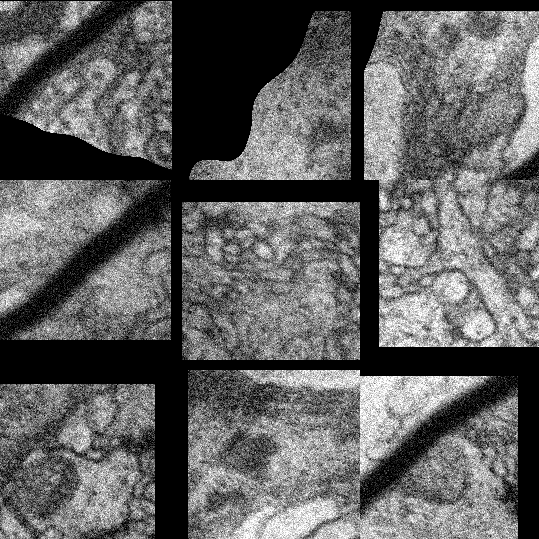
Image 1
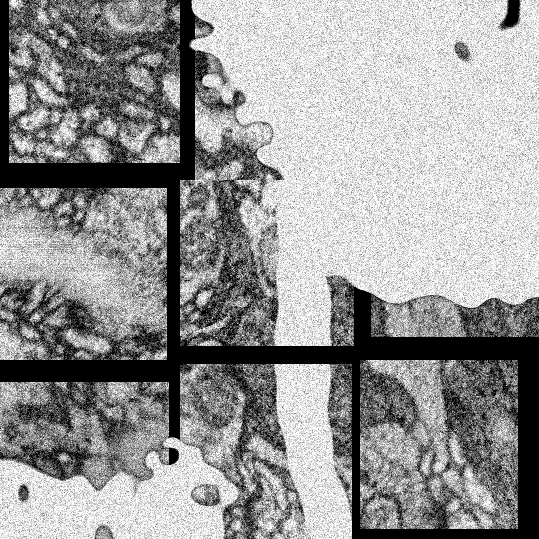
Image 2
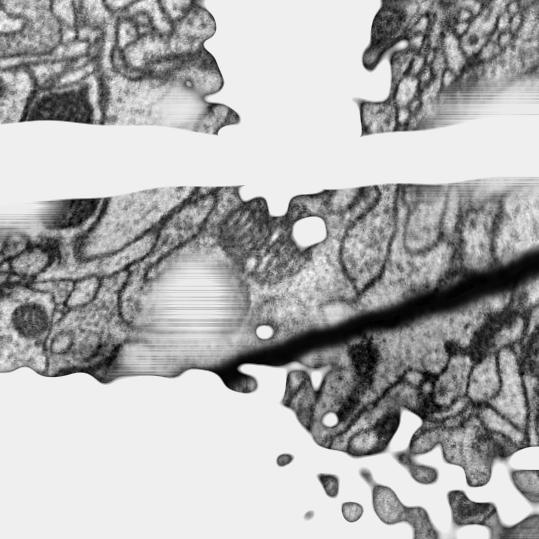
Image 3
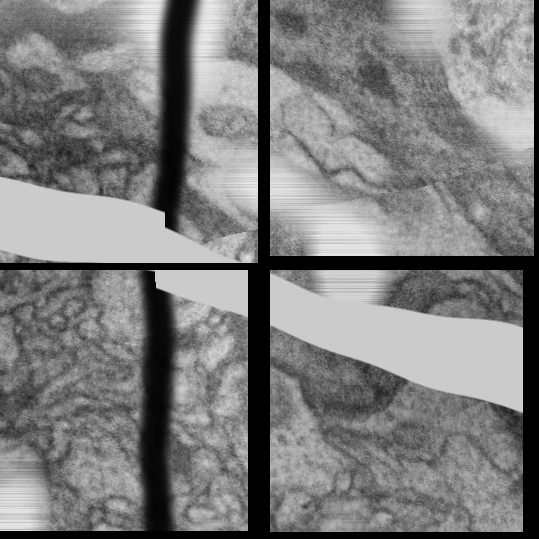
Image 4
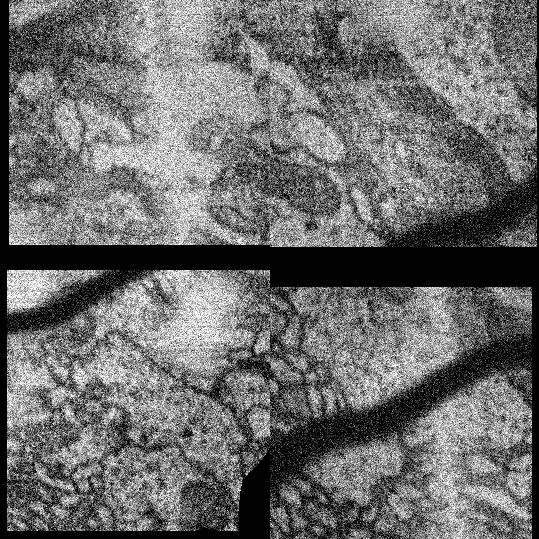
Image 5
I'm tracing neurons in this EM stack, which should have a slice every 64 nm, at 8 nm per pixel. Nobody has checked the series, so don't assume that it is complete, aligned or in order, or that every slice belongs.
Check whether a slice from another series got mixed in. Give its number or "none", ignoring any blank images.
3

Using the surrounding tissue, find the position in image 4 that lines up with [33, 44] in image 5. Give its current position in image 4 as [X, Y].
[112, 24]

